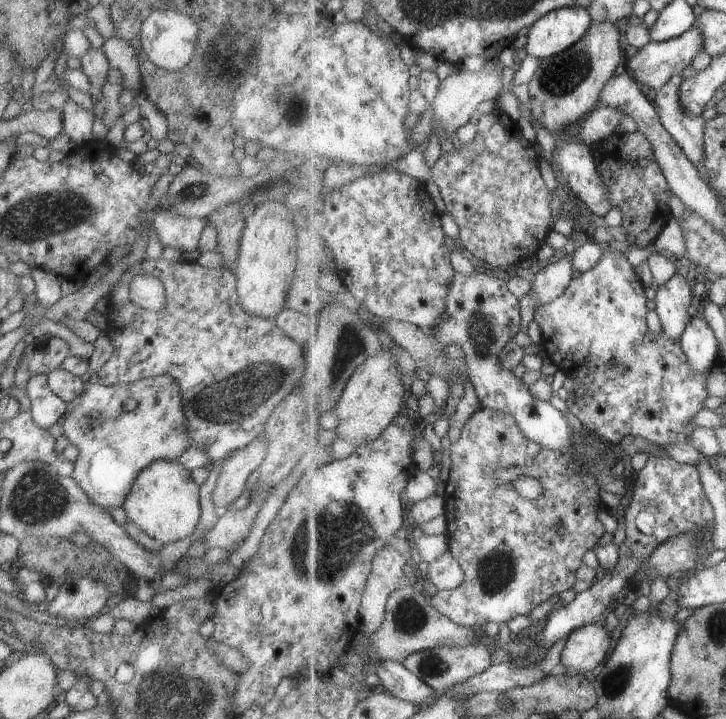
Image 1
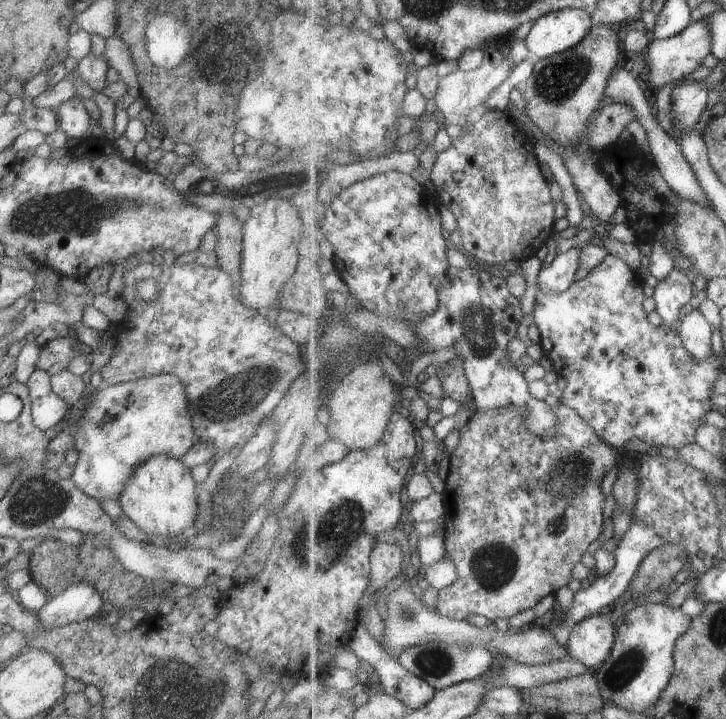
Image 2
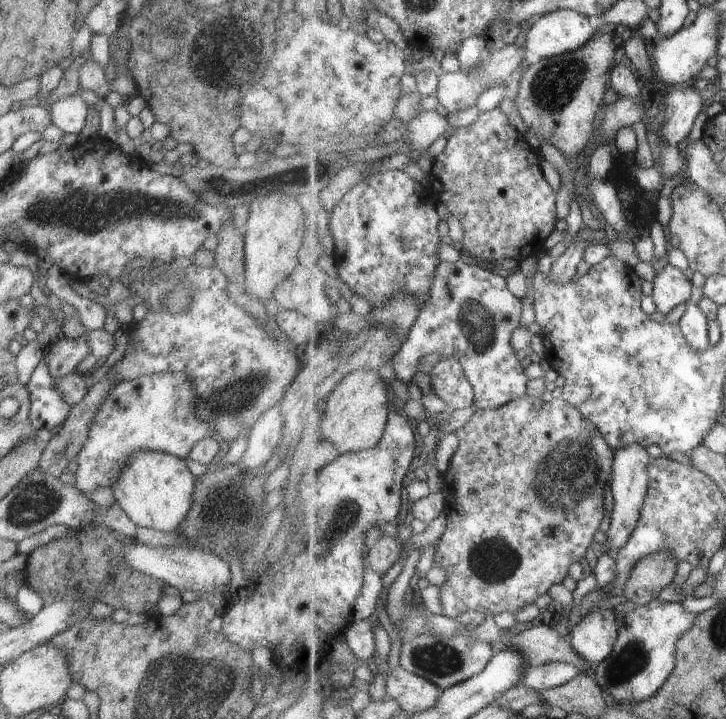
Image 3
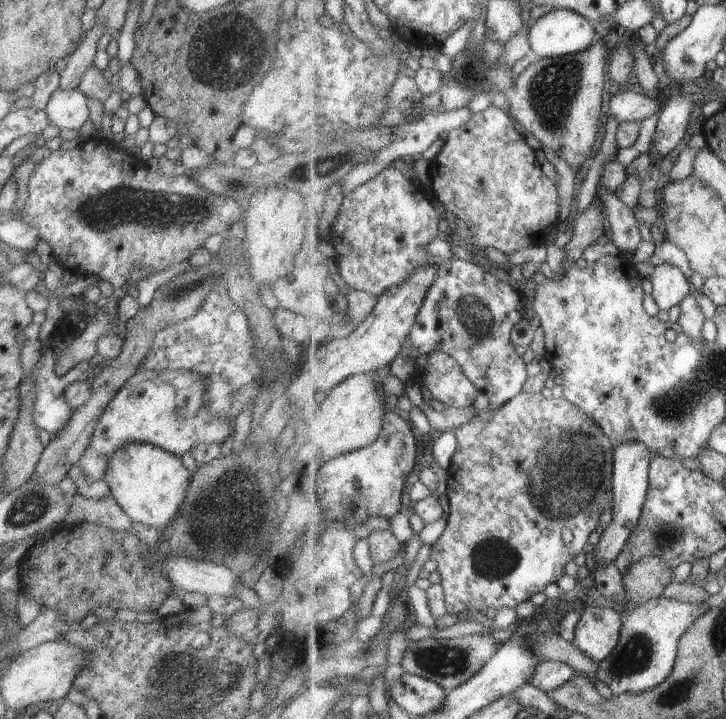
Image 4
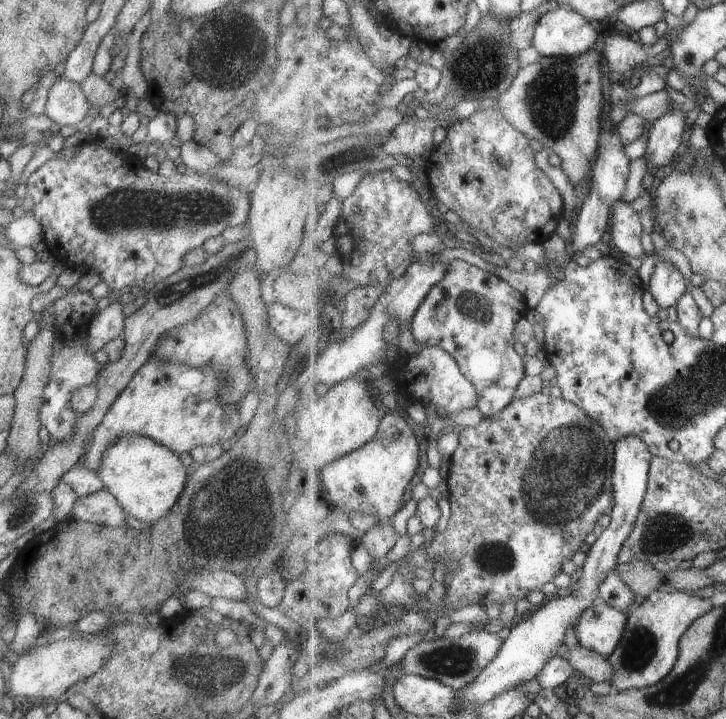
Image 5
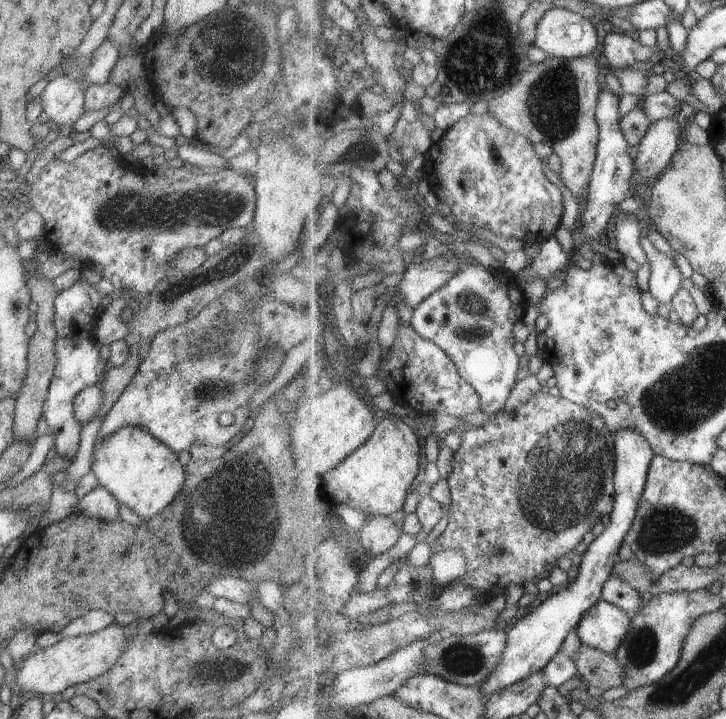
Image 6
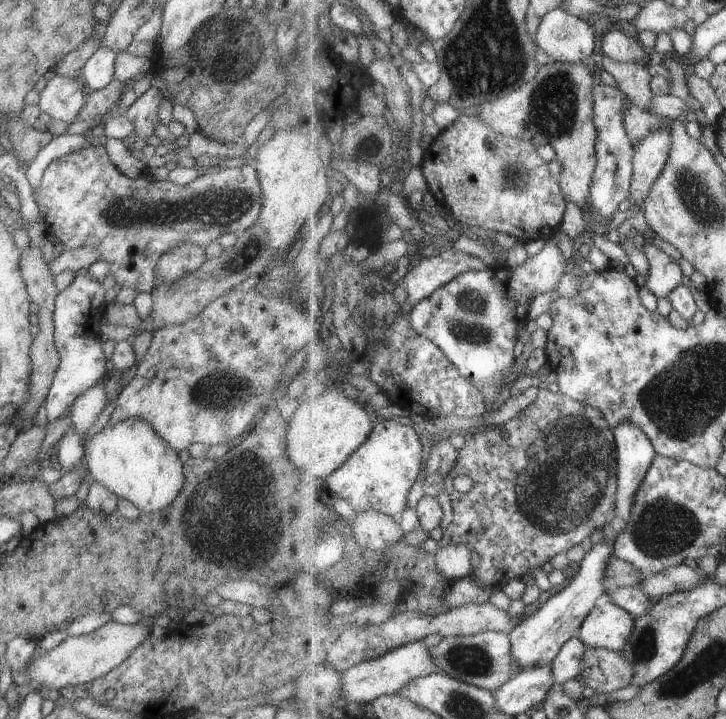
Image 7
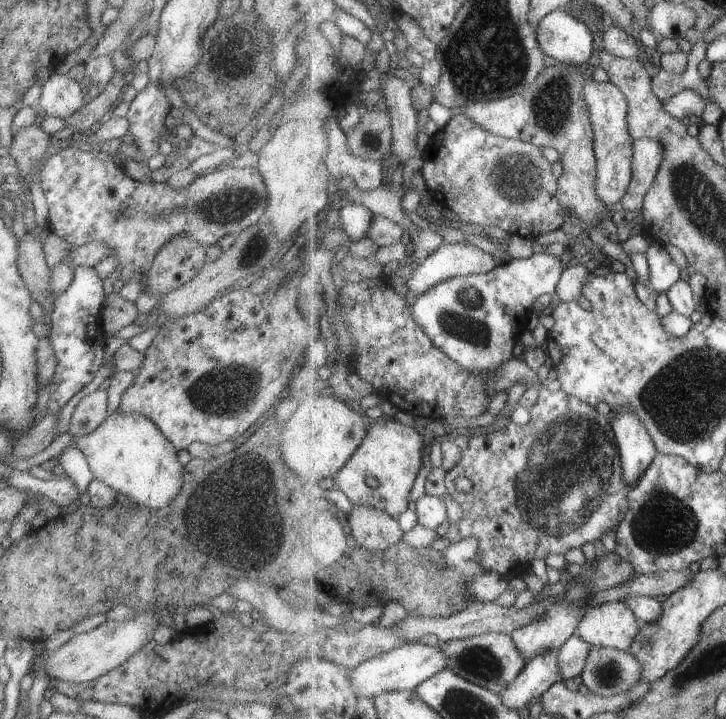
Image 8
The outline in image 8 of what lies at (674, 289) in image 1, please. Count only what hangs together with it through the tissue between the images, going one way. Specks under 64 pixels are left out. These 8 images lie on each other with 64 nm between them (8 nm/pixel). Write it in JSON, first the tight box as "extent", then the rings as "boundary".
{"extent":[647,243,682,294],"boundary":[[[653,243],[647,256],[651,265],[650,288],[667,294],[682,280],[682,265],[674,261],[662,244]]]}

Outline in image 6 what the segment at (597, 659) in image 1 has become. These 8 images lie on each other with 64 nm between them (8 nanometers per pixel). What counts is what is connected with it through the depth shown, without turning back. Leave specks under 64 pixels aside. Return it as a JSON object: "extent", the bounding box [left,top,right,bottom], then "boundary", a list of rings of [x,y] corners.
{"extent":[579,599,633,654],"boundary":[[[602,599],[579,626],[584,645],[616,654],[631,631],[633,617],[621,606]]]}

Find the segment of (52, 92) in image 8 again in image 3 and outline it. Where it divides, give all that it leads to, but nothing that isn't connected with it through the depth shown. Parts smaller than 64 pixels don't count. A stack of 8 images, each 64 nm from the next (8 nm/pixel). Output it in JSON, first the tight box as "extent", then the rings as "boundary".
{"extent":[48,92,91,134],"boundary":[[[80,92],[57,98],[48,108],[52,123],[64,133],[79,134],[86,124],[91,110]]]}

